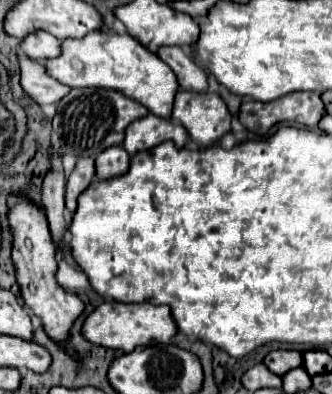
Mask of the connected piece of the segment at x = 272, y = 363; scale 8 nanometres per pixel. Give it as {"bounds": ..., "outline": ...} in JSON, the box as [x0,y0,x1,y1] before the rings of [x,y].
{"bounds":[264,350,302,376],"outline":[[[274,350],[264,358],[264,364],[270,372],[282,376],[292,368],[302,366],[302,352],[298,352],[298,350]]]}

